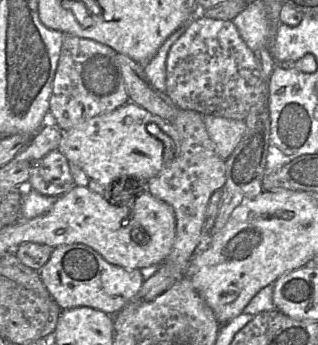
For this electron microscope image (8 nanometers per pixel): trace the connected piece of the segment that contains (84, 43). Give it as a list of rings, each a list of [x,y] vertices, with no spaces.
[[[63,33],[49,100],[50,118],[62,131],[72,129],[95,116],[109,113],[129,101],[116,54],[113,48],[92,39]]]

